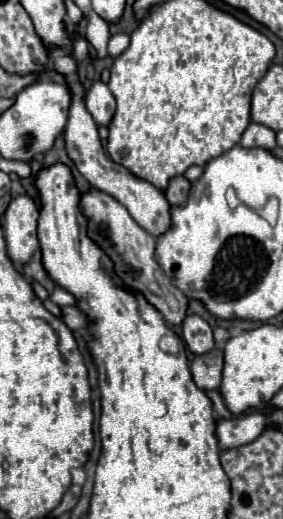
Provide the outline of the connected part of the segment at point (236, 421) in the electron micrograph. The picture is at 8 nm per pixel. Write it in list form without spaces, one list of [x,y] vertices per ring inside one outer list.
[[[261,411],[251,413],[247,417],[231,417],[231,419],[217,419],[215,435],[219,439],[221,449],[231,449],[239,447],[245,443],[255,441],[261,431],[265,429],[267,421]]]

